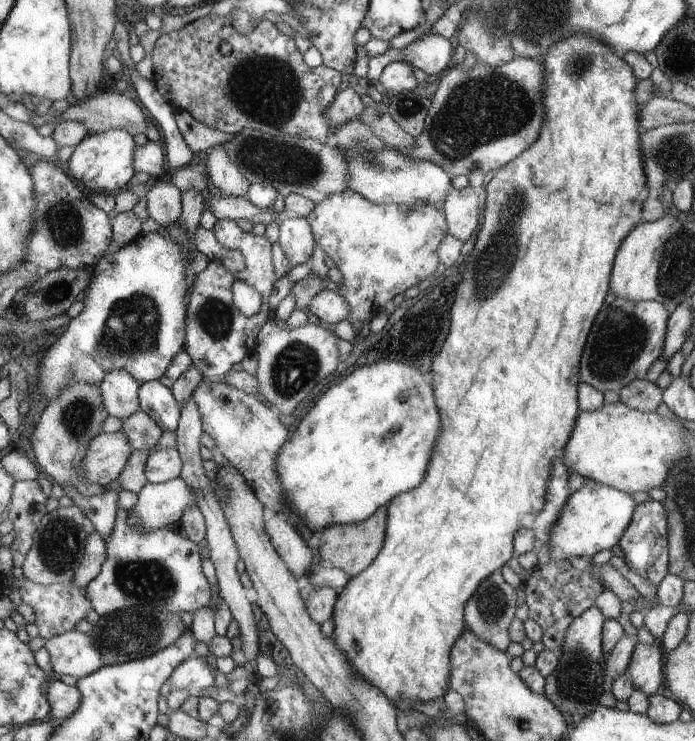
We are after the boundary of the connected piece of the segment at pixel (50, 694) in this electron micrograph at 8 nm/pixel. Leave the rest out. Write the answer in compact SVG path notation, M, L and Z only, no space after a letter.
M54 679L48 686L47 699L52 706L53 718L64 721L79 710L83 694L80 694L77 686L68 686L67 683Z

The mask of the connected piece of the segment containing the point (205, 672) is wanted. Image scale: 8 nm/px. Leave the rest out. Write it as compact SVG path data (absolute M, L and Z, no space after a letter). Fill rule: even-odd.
M193 654L186 662L183 662L169 678L171 690L187 690L192 695L197 695L214 684L212 668L204 662L204 659Z

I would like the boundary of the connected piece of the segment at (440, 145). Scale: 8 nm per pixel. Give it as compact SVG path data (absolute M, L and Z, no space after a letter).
M515 56L508 64L496 66L496 68L492 68L492 66L482 64L482 62L478 61L476 61L476 64L474 64L472 68L468 68L468 70L466 70L466 68L460 68L459 64L451 66L441 77L438 90L436 90L435 96L431 100L431 107L425 118L424 132L420 134L420 136L415 137L416 142L414 142L414 148L399 151L402 152L402 154L412 156L412 158L420 158L420 160L436 163L438 166L443 167L452 178L456 176L468 177L472 170L481 170L484 174L502 170L508 162L512 162L514 158L518 158L528 146L538 140L538 136L540 136L540 132L542 132L542 126L544 126L544 120L546 120L546 110L544 110L544 104L542 104L542 96L544 96L543 64L529 58Z

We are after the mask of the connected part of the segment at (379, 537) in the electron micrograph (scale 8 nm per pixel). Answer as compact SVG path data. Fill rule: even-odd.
M387 506L376 510L368 520L360 524L335 524L321 530L317 535L318 556L322 564L328 564L332 568L338 568L346 572L350 578L366 570L382 552L386 544L387 530Z

